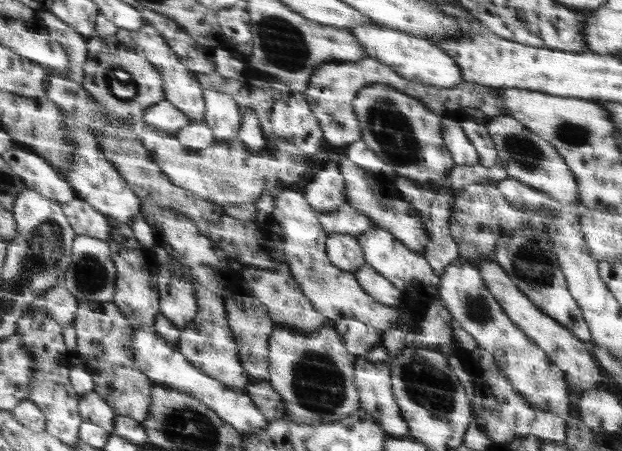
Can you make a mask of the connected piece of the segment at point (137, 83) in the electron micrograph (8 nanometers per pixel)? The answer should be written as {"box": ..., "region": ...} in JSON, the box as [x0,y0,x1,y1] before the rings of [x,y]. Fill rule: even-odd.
{"box":[85,36,164,118],"region":[[[98,36],[90,38],[90,60],[85,64],[86,90],[94,92],[98,100],[102,100],[108,108],[118,112],[124,118],[142,118],[142,114],[156,102],[164,100],[164,90],[160,82],[160,74],[144,56],[120,46],[116,36]]]}

